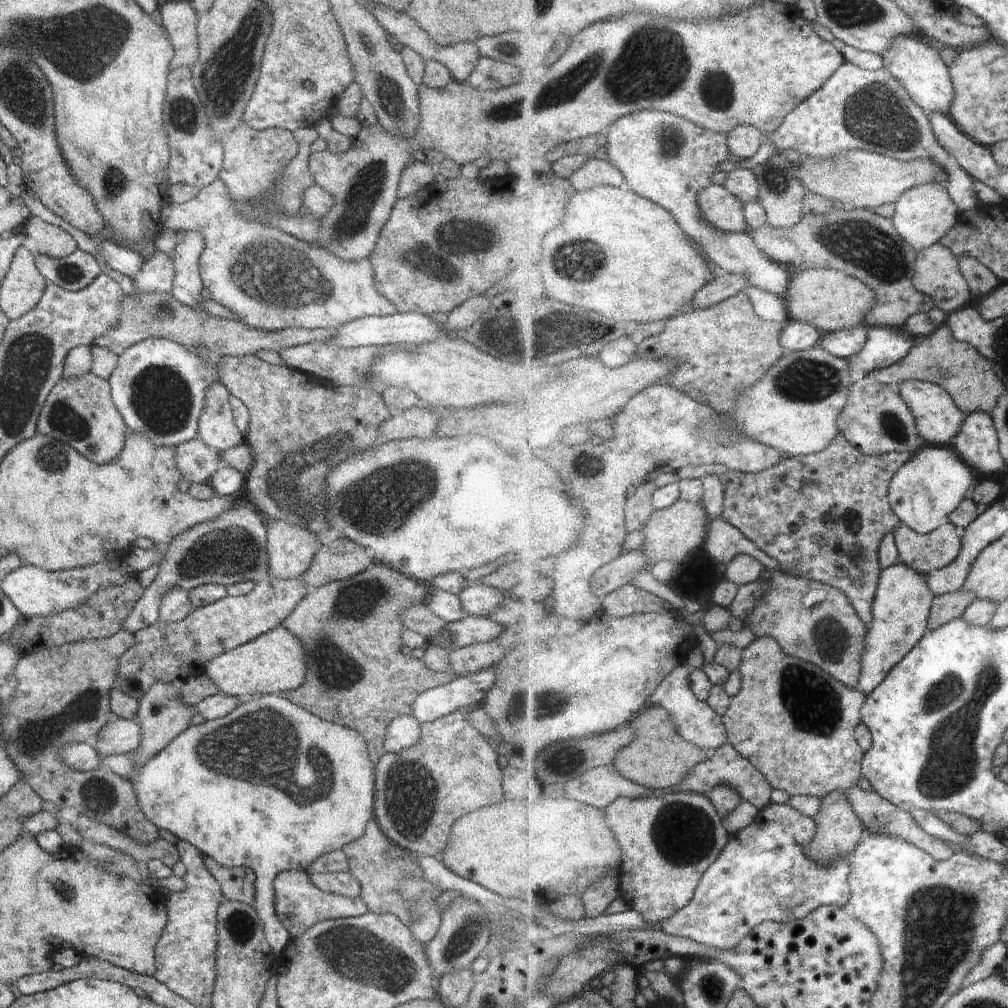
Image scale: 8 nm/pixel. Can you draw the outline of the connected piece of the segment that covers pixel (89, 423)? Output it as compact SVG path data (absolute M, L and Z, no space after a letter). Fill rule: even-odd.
M91 371L80 378L63 377L52 388L42 406L37 428L40 434L72 446L80 455L100 466L118 460L127 436L126 424L111 400L109 382Z

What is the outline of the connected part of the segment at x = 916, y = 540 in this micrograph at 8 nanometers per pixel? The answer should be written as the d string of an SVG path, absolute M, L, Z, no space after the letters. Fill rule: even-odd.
M947 523L931 534L921 534L904 525L895 534L901 561L928 576L950 566L962 554L963 537L953 523Z

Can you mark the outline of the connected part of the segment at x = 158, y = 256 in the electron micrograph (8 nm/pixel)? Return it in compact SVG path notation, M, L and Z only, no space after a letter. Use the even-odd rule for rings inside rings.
M156 250L140 268L140 272L130 278L136 288L141 288L144 294L168 293L173 290L174 266L172 255Z

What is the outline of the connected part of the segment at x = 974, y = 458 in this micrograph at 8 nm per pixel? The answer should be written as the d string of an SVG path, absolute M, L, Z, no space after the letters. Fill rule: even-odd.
M968 414L962 433L953 443L956 452L975 470L992 473L1007 466L1001 452L1001 441L992 414Z

